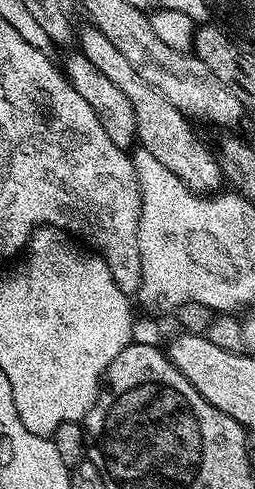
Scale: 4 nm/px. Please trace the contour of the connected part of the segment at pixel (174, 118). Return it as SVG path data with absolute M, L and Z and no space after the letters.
M90 24L84 25L83 31L77 34L77 50L89 60L89 64L94 64L97 69L109 79L112 84L117 84L125 96L129 96L129 104L133 106L133 112L137 116L137 132L135 133L138 145L147 150L156 160L161 160L169 172L173 172L189 188L217 188L224 185L225 179L222 169L218 166L218 160L213 153L212 147L207 147L199 139L199 134L194 130L196 127L189 121L187 115L183 114L153 88L141 76L137 76L137 68L121 56L121 51L115 47L97 27Z

